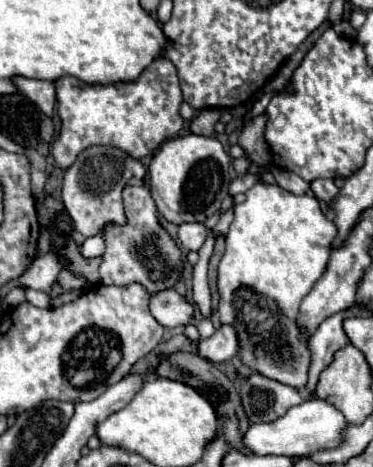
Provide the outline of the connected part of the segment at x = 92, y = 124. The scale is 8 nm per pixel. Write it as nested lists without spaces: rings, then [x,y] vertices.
[[[167,58],[153,60],[135,82],[89,86],[73,76],[65,76],[55,80],[55,94],[63,124],[51,154],[63,170],[89,146],[113,146],[127,152],[131,158],[145,158],[153,154],[161,142],[175,138],[185,122],[179,114],[183,94],[177,68]]]

